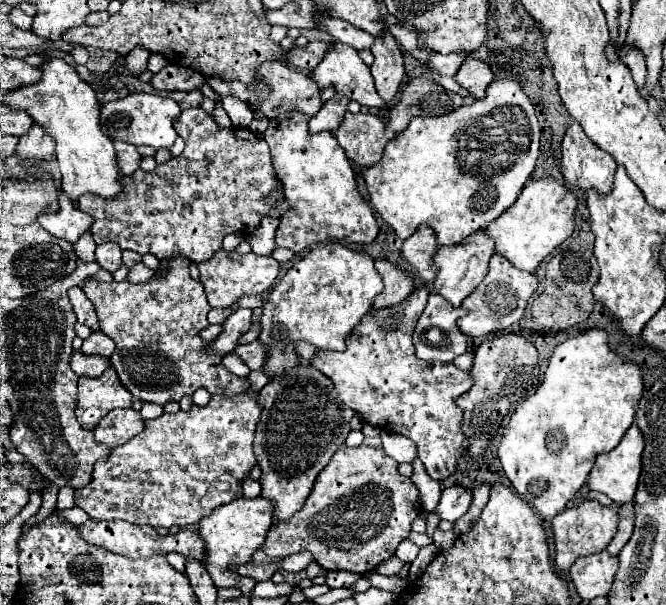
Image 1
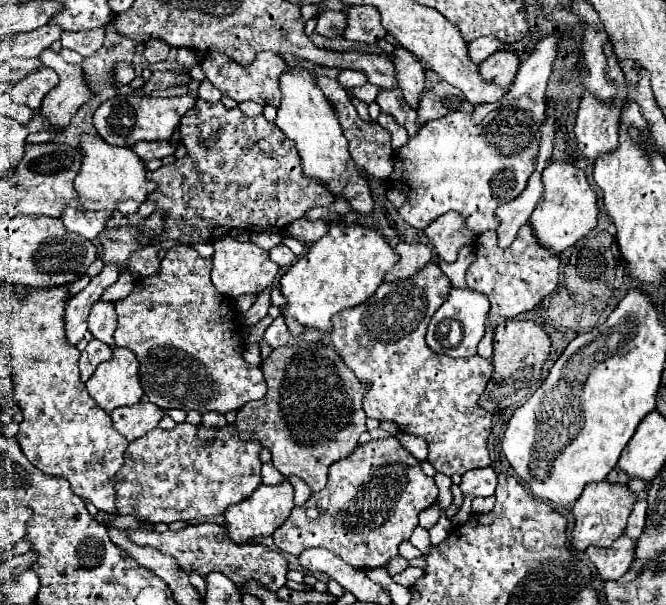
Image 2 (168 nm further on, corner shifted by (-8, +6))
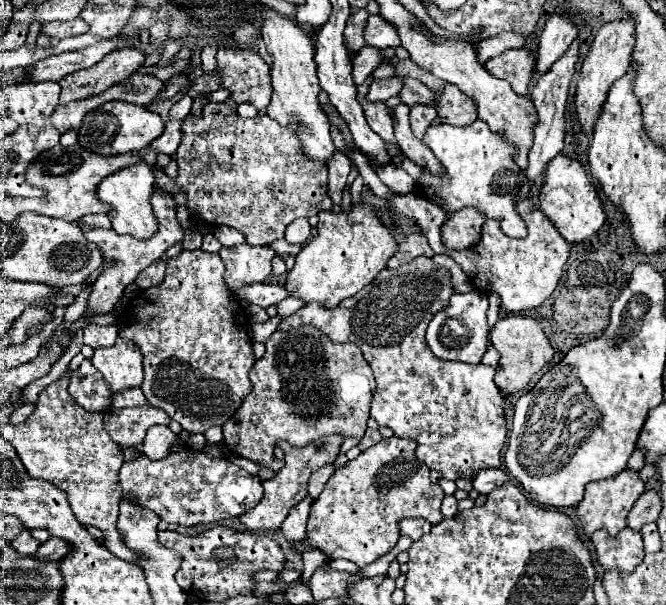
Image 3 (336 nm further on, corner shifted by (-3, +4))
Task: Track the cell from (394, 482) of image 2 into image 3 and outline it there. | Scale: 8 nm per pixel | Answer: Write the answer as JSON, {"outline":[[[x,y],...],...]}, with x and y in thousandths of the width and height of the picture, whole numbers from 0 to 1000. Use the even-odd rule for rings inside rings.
{"outline":[[[575,724],[563,737],[503,777],[482,820],[470,830],[458,893],[437,896],[440,909],[479,909],[494,926],[518,922],[539,939],[587,912],[596,899],[596,863],[602,856],[638,856],[659,866],[665,810],[644,793],[644,774],[623,757],[626,731],[608,724]]]}

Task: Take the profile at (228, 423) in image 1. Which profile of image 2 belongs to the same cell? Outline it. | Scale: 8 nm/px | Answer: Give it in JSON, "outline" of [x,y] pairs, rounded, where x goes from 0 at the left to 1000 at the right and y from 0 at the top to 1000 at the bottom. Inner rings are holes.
{"outline":[[[273,698],[255,714],[243,714],[240,707],[231,707],[219,721],[195,731],[189,744],[186,754],[189,764],[171,793],[177,850],[183,853],[195,850],[225,866],[237,866],[237,863],[255,866],[264,860],[291,863],[300,856],[336,850],[342,836],[369,826],[393,800],[393,787],[390,787],[393,764],[387,757],[390,740],[393,737],[384,727],[372,727],[372,731],[357,727],[357,711],[351,707],[351,701],[342,701],[336,707],[309,707],[303,701],[288,704]]]}

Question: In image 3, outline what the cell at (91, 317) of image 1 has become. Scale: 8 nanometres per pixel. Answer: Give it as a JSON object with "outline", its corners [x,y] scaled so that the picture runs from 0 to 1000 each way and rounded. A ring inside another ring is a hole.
{"outline":[[[131,536],[125,542],[128,569],[137,575],[161,575],[170,572],[176,562],[176,539],[152,539],[152,536]]]}

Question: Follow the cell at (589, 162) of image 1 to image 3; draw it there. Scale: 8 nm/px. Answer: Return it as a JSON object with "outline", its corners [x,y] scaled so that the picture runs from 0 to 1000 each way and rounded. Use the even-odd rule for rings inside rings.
{"outline":[[[941,30],[941,33],[920,33],[914,40],[908,40],[887,79],[884,79],[884,89],[878,93],[875,99],[875,109],[872,109],[872,122],[866,129],[866,155],[863,155],[863,175],[866,175],[866,195],[869,195],[869,205],[872,212],[878,215],[878,221],[887,228],[890,221],[890,208],[902,188],[902,175],[914,155],[914,142],[920,136],[926,136],[926,129],[935,129],[941,122],[941,109],[944,109],[944,89],[947,89],[947,79],[950,79],[950,66],[953,66],[953,56],[950,56],[950,36]]]}

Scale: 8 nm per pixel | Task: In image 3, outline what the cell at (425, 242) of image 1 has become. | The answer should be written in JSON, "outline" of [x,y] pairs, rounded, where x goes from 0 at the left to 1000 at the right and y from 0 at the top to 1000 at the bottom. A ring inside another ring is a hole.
{"outline":[[[698,344],[677,354],[677,360],[662,374],[662,400],[674,413],[698,413],[713,407],[722,393],[722,374],[728,367],[725,354]]]}

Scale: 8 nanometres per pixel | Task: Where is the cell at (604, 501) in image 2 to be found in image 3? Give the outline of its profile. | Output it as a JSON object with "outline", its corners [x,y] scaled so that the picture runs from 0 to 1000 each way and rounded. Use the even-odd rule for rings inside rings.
{"outline":[[[935,777],[932,783],[926,783],[914,793],[887,797],[878,807],[878,823],[866,833],[866,850],[875,866],[878,886],[887,886],[893,876],[902,876],[902,873],[908,873],[914,879],[914,886],[923,886],[926,879],[932,879],[941,869],[944,843],[950,840],[953,826],[959,823],[959,817],[965,810],[968,810],[965,793],[959,793],[956,780],[947,780],[947,777]]]}

